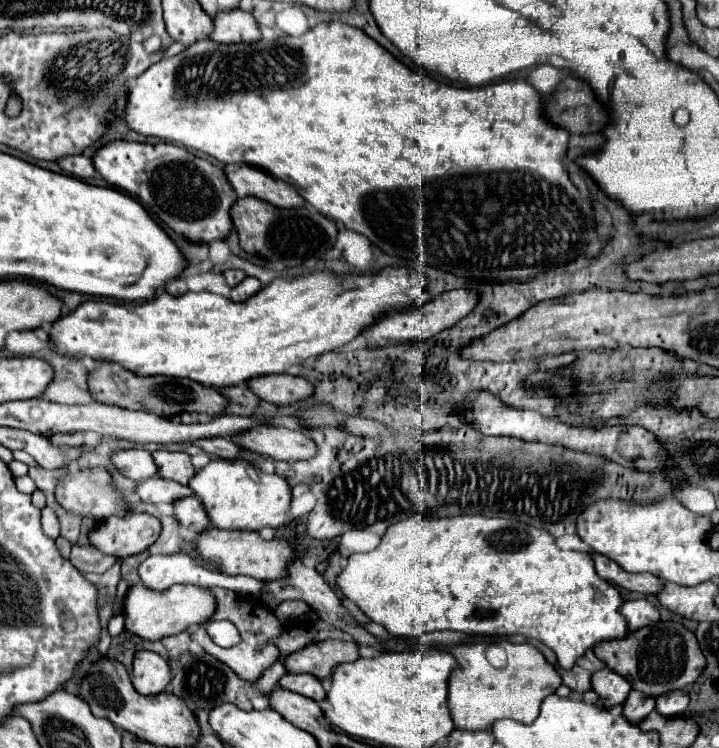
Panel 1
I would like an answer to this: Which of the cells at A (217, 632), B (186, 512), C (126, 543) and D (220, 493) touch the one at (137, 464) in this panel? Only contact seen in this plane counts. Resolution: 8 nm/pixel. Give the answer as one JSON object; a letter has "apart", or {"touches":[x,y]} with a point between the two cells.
{"A":"apart","B":"apart","C":"apart","D":"apart"}

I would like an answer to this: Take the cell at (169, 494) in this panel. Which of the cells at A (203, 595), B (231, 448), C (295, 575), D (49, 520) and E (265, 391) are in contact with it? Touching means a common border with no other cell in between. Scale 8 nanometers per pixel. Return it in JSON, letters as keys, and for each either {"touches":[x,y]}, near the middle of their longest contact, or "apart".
{"A":"apart","B":"apart","C":"apart","D":"apart","E":"apart"}

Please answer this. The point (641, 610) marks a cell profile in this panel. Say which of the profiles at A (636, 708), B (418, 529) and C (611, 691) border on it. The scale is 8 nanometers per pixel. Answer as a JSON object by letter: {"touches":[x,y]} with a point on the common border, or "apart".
{"A":"apart","B":{"touches":[623,616]},"C":"apart"}

